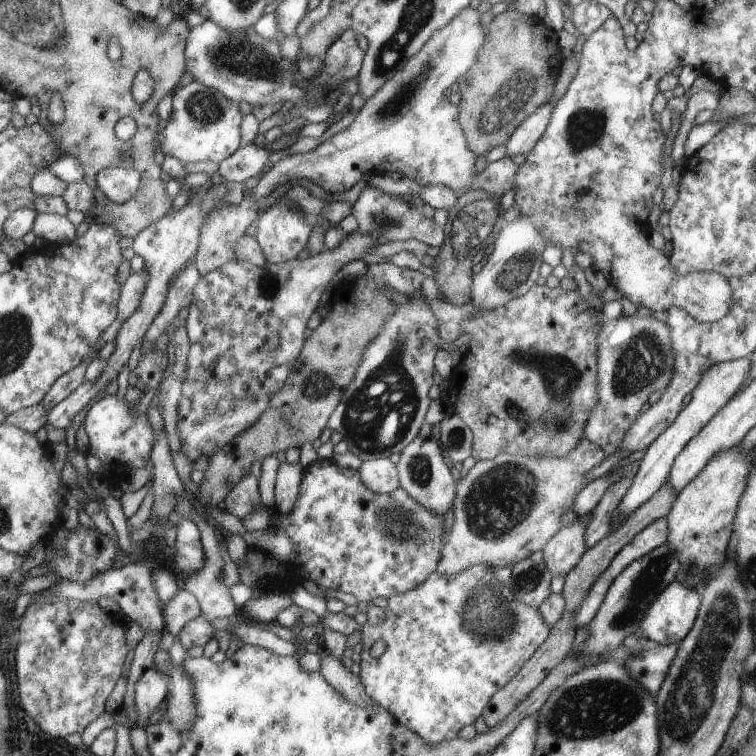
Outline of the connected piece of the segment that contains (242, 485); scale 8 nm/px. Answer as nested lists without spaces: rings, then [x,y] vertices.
[[[247,473],[231,488],[220,508],[242,522],[248,514],[258,509],[259,500],[258,482],[255,476]]]

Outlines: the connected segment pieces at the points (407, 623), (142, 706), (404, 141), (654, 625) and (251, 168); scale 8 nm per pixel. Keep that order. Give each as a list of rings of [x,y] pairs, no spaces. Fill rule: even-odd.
[[[475,564],[453,576],[434,571],[413,588],[389,596],[383,609],[383,622],[365,623],[359,628],[362,650],[358,678],[366,696],[385,710],[391,710],[398,724],[409,728],[431,746],[458,737],[463,726],[473,726],[491,696],[518,673],[550,635],[550,627],[543,622],[537,608],[515,600],[505,588],[511,580],[511,566],[489,568],[485,564]],[[377,640],[385,643],[385,650],[381,656],[373,658],[369,649]]]
[[[154,665],[148,670],[143,670],[143,674],[137,678],[133,694],[134,706],[137,710],[135,727],[144,729],[148,725],[147,716],[166,699],[167,684],[169,684],[167,674],[156,669]]]
[[[467,6],[449,20],[443,28],[435,30],[430,40],[419,48],[419,52],[406,61],[405,66],[396,75],[387,80],[355,114],[352,122],[343,130],[333,134],[331,138],[303,154],[287,155],[282,160],[269,165],[258,177],[258,182],[251,188],[251,198],[265,198],[274,189],[292,179],[305,178],[324,191],[343,193],[349,190],[361,176],[383,172],[401,172],[419,184],[445,184],[447,188],[460,189],[460,195],[471,190],[485,190],[493,196],[502,196],[514,187],[514,174],[517,164],[507,156],[499,158],[493,164],[487,164],[483,172],[475,172],[474,164],[477,156],[466,144],[466,136],[458,122],[458,110],[447,98],[447,88],[475,64],[477,54],[486,39],[486,26],[480,25],[481,14],[477,8]]]
[[[671,582],[667,588],[663,588],[657,598],[653,600],[651,608],[647,608],[641,624],[635,633],[638,637],[643,636],[652,644],[671,644],[681,642],[689,633],[698,617],[698,608],[701,606],[701,597],[698,592],[679,584]]]
[[[254,143],[241,146],[231,156],[217,163],[215,179],[243,184],[244,180],[259,175],[267,167],[270,153],[267,148],[255,146]]]

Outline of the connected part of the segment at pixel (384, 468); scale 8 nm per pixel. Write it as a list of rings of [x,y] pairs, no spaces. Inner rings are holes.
[[[387,457],[362,461],[359,468],[359,480],[367,486],[370,492],[387,494],[399,487],[395,464]]]

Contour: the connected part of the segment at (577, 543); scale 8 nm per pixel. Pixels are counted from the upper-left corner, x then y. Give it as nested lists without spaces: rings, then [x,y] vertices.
[[[577,515],[574,522],[569,526],[563,526],[561,530],[551,536],[546,547],[542,549],[543,561],[551,577],[567,575],[567,572],[577,564],[581,554],[586,550],[583,536],[591,520],[591,515]]]

